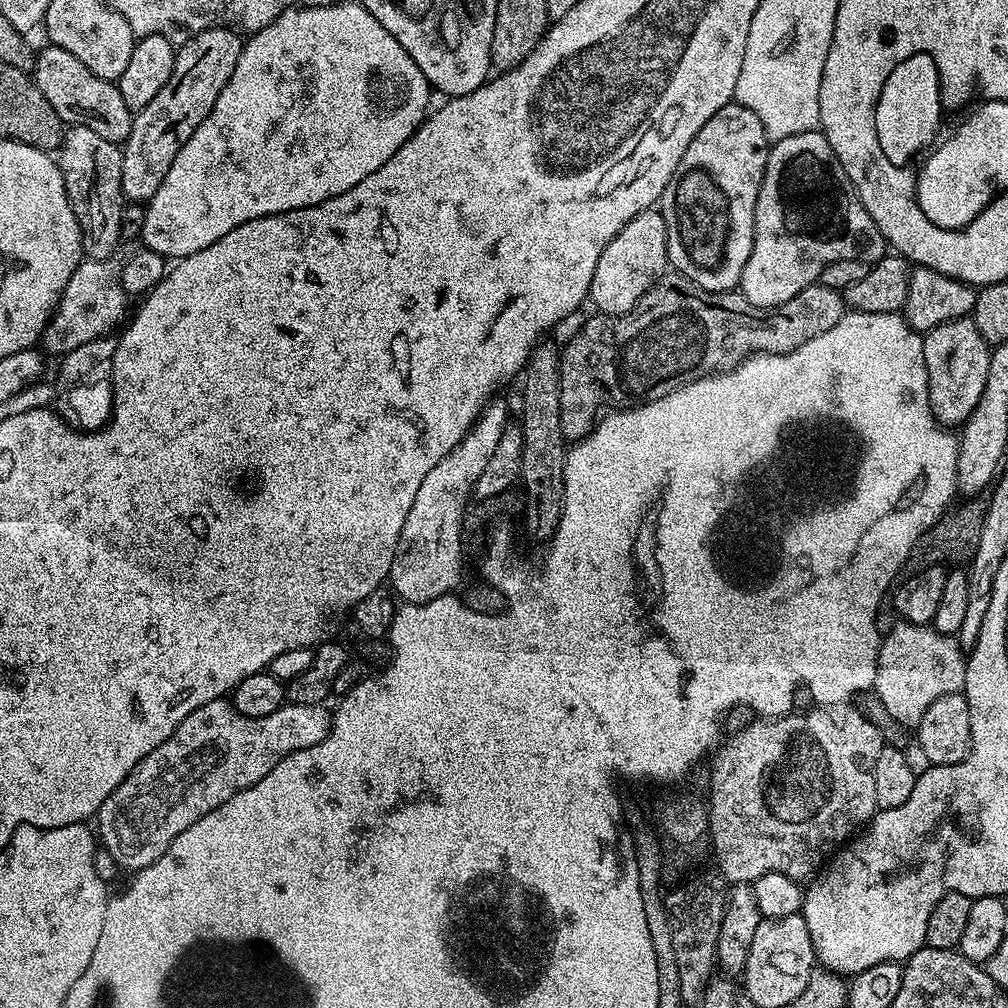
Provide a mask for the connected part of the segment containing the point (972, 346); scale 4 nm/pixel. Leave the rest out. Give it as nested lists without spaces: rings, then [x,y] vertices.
[[[970,318],[942,322],[934,326],[934,330],[923,333],[923,338],[928,409],[937,424],[952,430],[963,425],[982,396],[990,365],[990,345],[984,341],[982,334],[978,334],[978,326]]]

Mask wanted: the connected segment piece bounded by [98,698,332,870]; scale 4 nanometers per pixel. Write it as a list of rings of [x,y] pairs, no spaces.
[[[224,698],[214,702],[206,702],[206,706],[198,706],[198,710],[194,710],[189,716],[182,718],[182,722],[176,727],[174,734],[170,734],[170,738],[166,742],[162,742],[162,746],[158,746],[153,752],[146,754],[146,758],[142,758],[142,762],[138,762],[138,766],[134,766],[132,773],[113,790],[110,798],[106,798],[106,802],[102,802],[98,813],[98,821],[100,820],[98,840],[102,848],[109,852],[117,869],[149,868],[154,861],[162,858],[162,854],[166,854],[168,844],[174,842],[174,838],[178,838],[178,834],[182,834],[182,830],[194,826],[194,822],[198,822],[198,818],[210,814],[210,810],[222,806],[222,802],[226,802],[234,794],[254,786],[254,782],[262,782],[262,778],[266,778],[266,774],[270,774],[270,770],[274,770],[274,766],[278,766],[278,762],[282,762],[282,758],[286,758],[290,753],[306,750],[310,746],[318,746],[318,742],[322,742],[322,738],[326,738],[332,725],[332,712],[326,709],[324,704],[293,704],[288,702],[285,703],[284,707],[274,710],[274,714],[266,714],[266,718],[246,718],[246,714],[238,714],[235,706]]]

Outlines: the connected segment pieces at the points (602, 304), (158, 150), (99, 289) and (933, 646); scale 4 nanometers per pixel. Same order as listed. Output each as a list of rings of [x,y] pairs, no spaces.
[[[648,208],[642,214],[630,218],[622,230],[602,250],[598,266],[594,266],[594,278],[590,282],[588,300],[597,313],[621,316],[630,310],[669,271],[668,235],[664,215],[656,208]]]
[[[227,26],[207,28],[186,43],[179,45],[174,70],[170,74],[166,86],[162,86],[162,90],[158,90],[158,94],[154,94],[154,98],[150,98],[150,102],[146,102],[146,106],[133,115],[132,129],[128,139],[122,145],[124,154],[122,158],[122,190],[129,201],[147,202],[152,199],[158,186],[162,186],[162,178],[166,178],[166,170],[170,170],[174,158],[178,158],[178,150],[182,150],[182,146],[186,146],[190,134],[194,134],[194,130],[198,130],[198,126],[202,126],[206,114],[210,114],[210,110],[214,110],[214,102],[218,102],[218,94],[222,94],[222,86],[226,86],[226,82],[230,82],[230,74],[234,74],[234,66],[243,49],[244,40],[241,33],[237,29]]]
[[[83,259],[75,268],[59,300],[59,306],[41,336],[43,346],[56,356],[63,356],[94,339],[107,337],[126,314],[130,298],[121,282],[122,262],[110,259]]]
[[[896,622],[880,642],[874,691],[888,713],[903,728],[912,730],[938,697],[963,691],[966,664],[965,655],[953,637],[942,635],[929,625]]]

